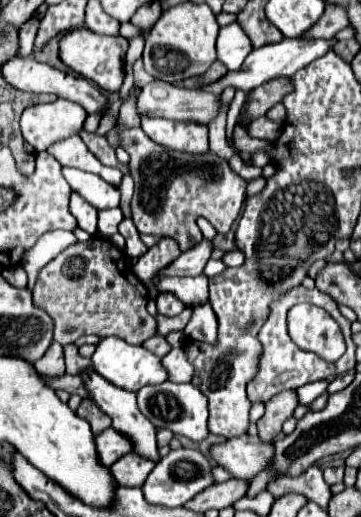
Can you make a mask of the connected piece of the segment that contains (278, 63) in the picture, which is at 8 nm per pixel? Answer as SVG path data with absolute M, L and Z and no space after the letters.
M282 39L280 43L274 43L274 45L266 45L266 47L260 47L260 49L254 49L248 59L244 61L242 69L240 71L230 71L226 77L222 77L218 83L212 83L212 85L206 85L202 89L206 91L214 91L216 95L222 93L226 87L234 85L236 89L244 89L244 91L250 91L270 79L276 79L276 77L290 77L294 75L294 71L306 67L312 59L318 59L322 55L326 55L326 51L330 51L334 47L336 39Z

